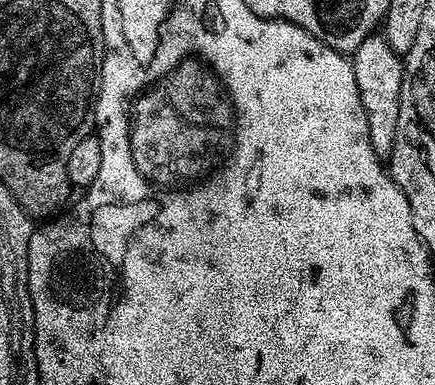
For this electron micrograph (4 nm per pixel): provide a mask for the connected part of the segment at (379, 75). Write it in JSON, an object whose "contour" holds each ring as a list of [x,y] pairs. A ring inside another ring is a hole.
{"contour":[[[371,34],[351,53],[354,82],[358,88],[358,98],[366,116],[366,126],[370,134],[370,146],[376,155],[388,158],[392,155],[392,143],[396,141],[398,130],[398,102],[402,90],[404,62],[401,53],[390,50],[383,35]]]}

